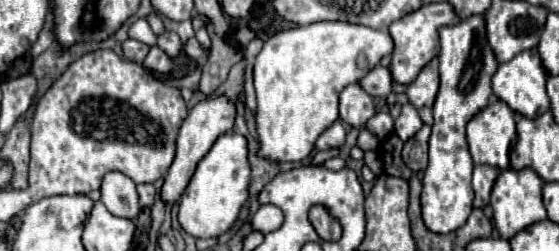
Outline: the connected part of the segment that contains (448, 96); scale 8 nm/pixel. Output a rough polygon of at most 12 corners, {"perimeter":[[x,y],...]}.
{"perimeter":[[482,16],[440,28],[440,90],[422,178],[438,234],[472,212],[466,124],[498,68]]}

